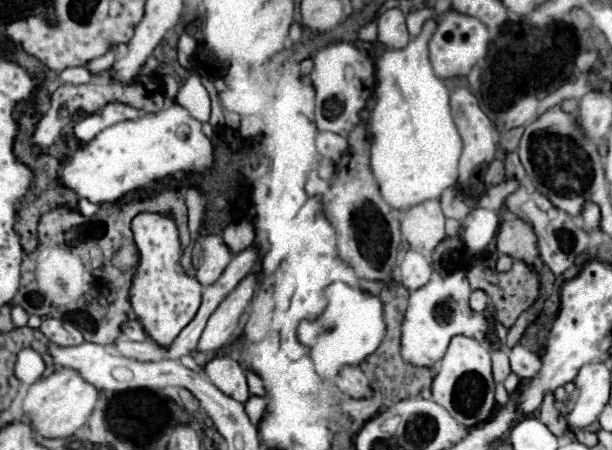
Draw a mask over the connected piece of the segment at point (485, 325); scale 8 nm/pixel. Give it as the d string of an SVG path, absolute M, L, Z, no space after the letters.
M463 270L451 274L451 284L445 278L437 278L411 292L401 328L401 358L407 364L431 368L445 356L447 346L455 336L467 336L477 342L485 342L491 330L491 320L485 314L471 310L469 296L471 286Z

